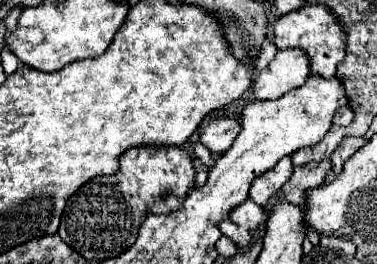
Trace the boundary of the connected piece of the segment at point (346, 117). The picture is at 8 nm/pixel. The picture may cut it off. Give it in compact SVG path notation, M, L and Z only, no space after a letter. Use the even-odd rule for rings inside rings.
M345 105L345 107L341 107L341 109L337 109L337 113L335 113L335 117L333 117L333 123L335 125L349 125L353 121L353 109L349 109L349 105Z

